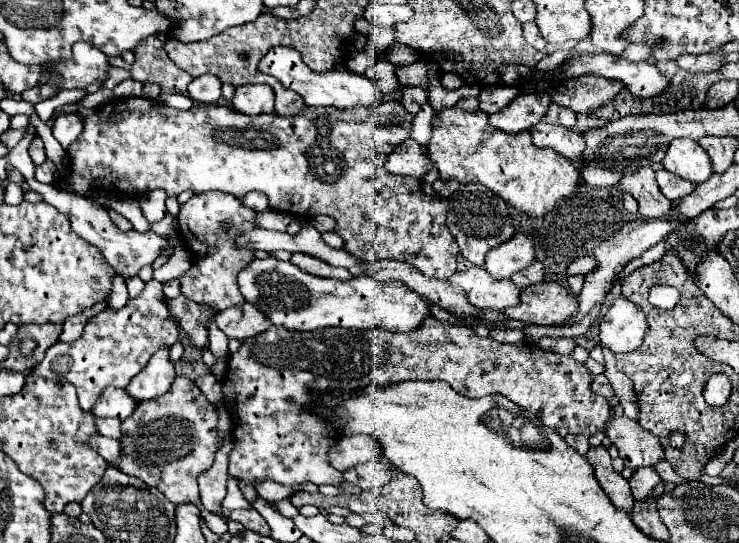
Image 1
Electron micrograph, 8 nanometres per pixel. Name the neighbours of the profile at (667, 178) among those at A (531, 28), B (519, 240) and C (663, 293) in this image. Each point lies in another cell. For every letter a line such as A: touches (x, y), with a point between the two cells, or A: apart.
A: apart
B: apart
C: apart

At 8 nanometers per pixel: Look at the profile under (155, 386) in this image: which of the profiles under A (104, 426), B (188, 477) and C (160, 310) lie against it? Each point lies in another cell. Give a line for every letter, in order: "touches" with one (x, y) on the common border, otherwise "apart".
A: apart
B: touches (160, 394)
C: touches (146, 364)

